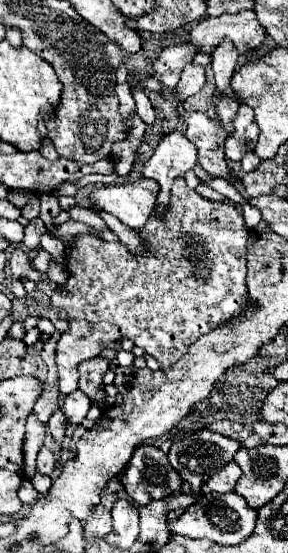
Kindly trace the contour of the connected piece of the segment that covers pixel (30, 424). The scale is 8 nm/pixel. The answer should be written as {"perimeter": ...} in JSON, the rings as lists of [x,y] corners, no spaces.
{"perimeter":[[[33,413],[27,419],[27,433],[23,439],[23,451],[25,451],[25,475],[31,477],[35,473],[35,455],[39,451],[39,447],[43,445],[47,427],[45,423],[41,423]]]}

